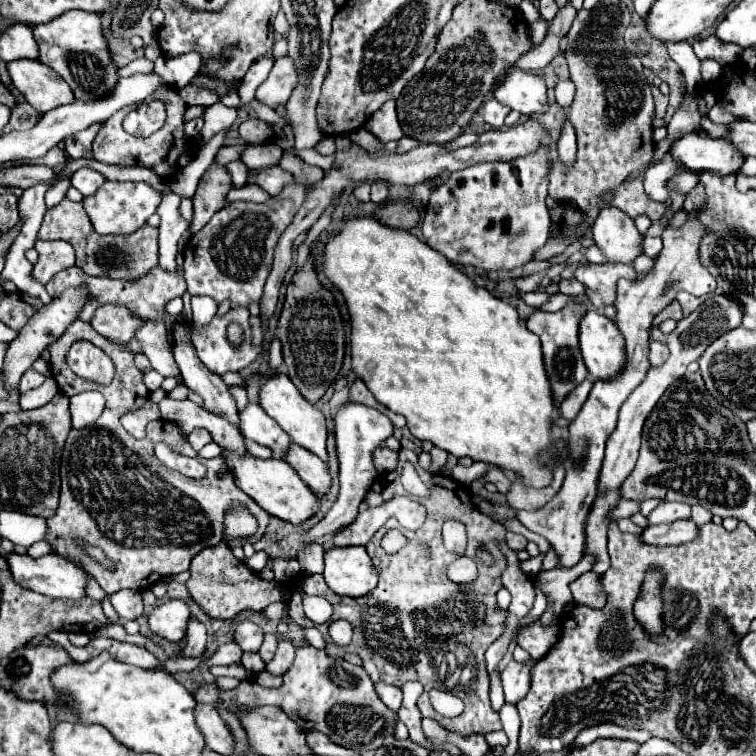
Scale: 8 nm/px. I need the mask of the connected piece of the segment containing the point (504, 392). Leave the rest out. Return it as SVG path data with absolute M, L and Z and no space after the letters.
M352 212L344 220L344 228L340 232L332 234L330 240L326 242L326 248L322 254L322 274L332 282L334 288L340 290L340 294L344 296L346 306L348 306L350 330L352 330L350 350L352 350L354 374L364 380L364 384L368 386L368 390L374 394L374 398L380 404L384 404L392 412L402 414L406 418L408 430L414 434L414 438L430 440L434 446L444 448L446 452L454 454L456 458L470 456L472 460L482 460L486 464L494 464L504 470L512 470L514 474L522 476L528 486L534 486L534 488L540 488L542 484L550 482L552 472L538 460L538 452L550 450L554 444L550 430L552 430L552 416L554 416L556 408L552 404L550 384L548 384L548 376L546 376L544 364L542 364L540 338L536 334L528 332L528 328L520 322L520 316L514 310L514 306L492 296L486 288L476 286L464 272L460 272L452 262L448 262L442 252L436 252L434 248L430 248L428 244L418 240L412 232L386 226L378 218L374 218L370 214L360 214L360 212Z

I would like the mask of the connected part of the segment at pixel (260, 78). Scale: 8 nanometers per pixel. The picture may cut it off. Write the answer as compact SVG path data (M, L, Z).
M264 56L264 58L256 60L256 64L252 64L252 68L246 72L246 76L242 80L242 86L238 90L240 100L242 100L240 106L246 106L254 98L256 88L268 78L272 64L274 64L274 58L270 58L270 56Z

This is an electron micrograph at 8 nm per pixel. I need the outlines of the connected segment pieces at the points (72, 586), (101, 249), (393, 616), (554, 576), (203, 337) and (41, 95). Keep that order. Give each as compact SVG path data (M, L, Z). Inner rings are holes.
M10 552L4 558L8 562L8 568L12 572L14 582L18 582L20 586L24 586L28 590L40 592L40 594L50 596L50 598L76 600L76 598L84 596L84 586L86 586L84 572L80 572L72 562L60 558L58 554L46 554L46 556L40 556L40 558L30 558L28 554L12 554Z
M62 200L58 206L50 208L44 216L42 228L38 232L38 238L42 240L66 240L76 250L76 266L82 268L90 276L106 276L106 278L124 278L124 280L138 280L146 276L152 268L158 266L158 228L152 228L146 224L134 234L128 236L102 236L98 234L86 210L82 204Z
M422 470L422 476L432 476L432 498L424 500L428 518L426 518L426 526L422 528L422 538L418 538L418 544L408 544L396 554L386 554L380 546L384 532L376 532L374 538L366 544L366 552L380 574L378 588L372 594L362 596L360 600L348 598L348 596L344 598L326 586L322 574L300 574L298 580L294 578L286 582L290 620L298 626L316 626L326 638L326 642L330 642L328 624L310 622L302 610L304 596L326 598L334 608L332 620L340 620L340 618L348 620L354 630L354 638L348 648L334 650L334 646L326 646L326 652L332 658L342 658L344 654L358 654L362 658L362 666L366 668L366 672L372 676L374 682L384 682L400 688L408 680L418 680L424 686L424 692L418 698L418 708L422 716L434 718L444 728L460 732L464 736L488 734L492 730L502 728L500 716L490 708L490 698L488 698L490 690L488 690L488 672L484 664L484 652L506 628L508 612L498 608L496 604L496 592L500 590L500 584L502 584L500 576L506 570L506 564L484 566L482 562L478 562L476 582L466 586L466 596L460 594L462 588L454 584L452 580L448 580L446 576L448 564L458 560L458 556L450 554L444 548L442 524L448 518L456 518L466 526L468 530L466 556L472 560L476 560L478 544L488 544L490 548L494 548L492 540L506 542L506 528L500 522L476 510L476 506L470 500L468 504L462 502L458 496L458 482L440 474L430 474L426 470ZM422 542L430 544L428 556L424 554L420 546ZM456 658L458 658L458 664L456 664ZM432 688L440 688L444 692L452 692L454 696L458 696L466 704L464 712L456 718L444 718L436 714L428 698L428 692Z
M584 558L572 568L558 566L558 568L552 568L552 570L546 570L540 574L542 590L548 598L554 600L554 614L556 616L564 616L564 612L568 612L566 608L572 606L572 594L570 594L568 584L572 580L576 580L578 576L582 576L584 572L588 572L590 568L592 568L592 560Z
M232 308L224 318L214 318L204 330L196 332L190 324L192 342L198 350L198 358L214 372L224 374L228 370L240 370L248 366L260 352L260 346L250 344L250 326L248 326L248 310L246 308ZM228 324L240 324L244 330L244 342L238 346L232 346L226 336Z
M12 60L6 66L12 84L36 110L48 112L74 100L74 94L62 76L40 60Z

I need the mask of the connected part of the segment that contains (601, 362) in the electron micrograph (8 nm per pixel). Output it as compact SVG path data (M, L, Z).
M588 310L580 320L580 350L594 378L610 378L624 366L624 340L612 320Z

